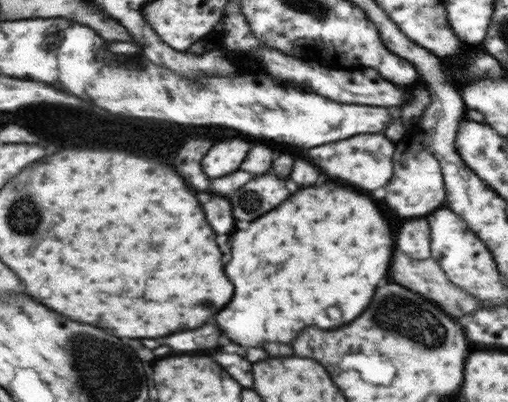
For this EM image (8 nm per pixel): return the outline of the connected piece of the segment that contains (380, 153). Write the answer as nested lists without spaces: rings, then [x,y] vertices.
[[[358,134],[344,139],[344,143],[326,143],[324,147],[310,149],[306,157],[308,163],[318,167],[326,177],[348,187],[352,183],[352,187],[360,191],[374,191],[384,187],[392,177],[392,151],[394,145],[383,134]]]

